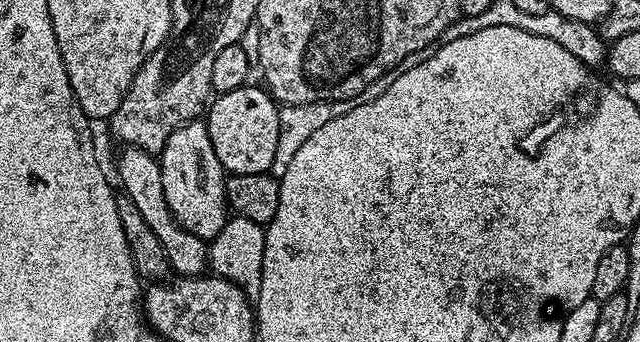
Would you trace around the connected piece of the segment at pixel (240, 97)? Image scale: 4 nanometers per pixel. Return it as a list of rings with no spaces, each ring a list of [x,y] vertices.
[[[254,83],[241,85],[236,91],[219,93],[209,102],[204,120],[212,139],[212,148],[216,150],[216,159],[220,159],[227,174],[239,177],[273,170],[274,160],[280,157],[278,111],[279,106],[269,92],[262,87],[257,89]]]

